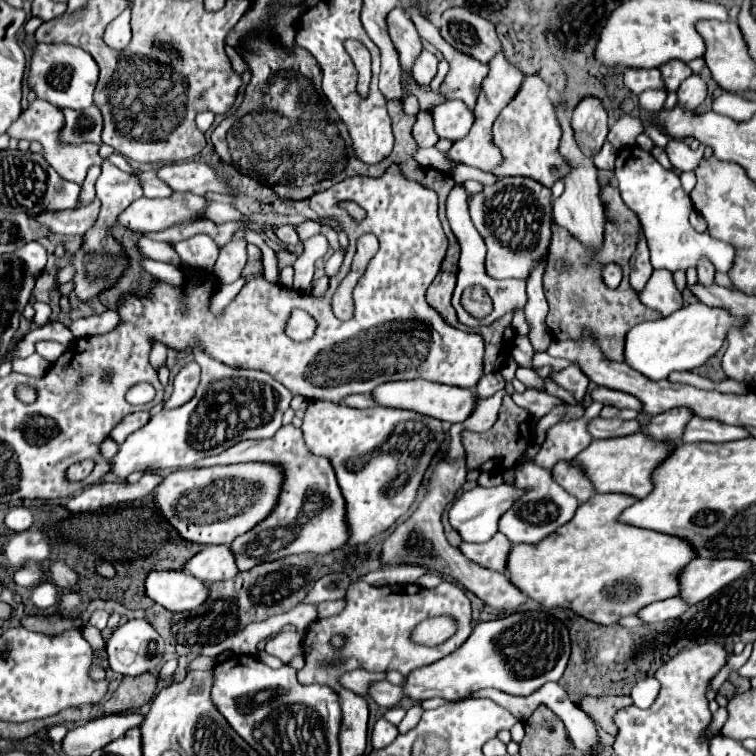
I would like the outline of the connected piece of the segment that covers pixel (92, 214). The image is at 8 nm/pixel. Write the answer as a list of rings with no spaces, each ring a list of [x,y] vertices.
[[[93,200],[91,204],[79,210],[65,210],[65,212],[43,212],[35,216],[39,222],[47,224],[53,232],[61,236],[81,236],[85,234],[97,220],[101,208],[101,200]]]

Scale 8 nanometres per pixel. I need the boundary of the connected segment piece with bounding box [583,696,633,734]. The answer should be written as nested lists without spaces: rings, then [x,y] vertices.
[[[609,696],[609,698],[593,698],[593,700],[585,700],[583,708],[585,712],[589,712],[593,718],[599,720],[601,728],[605,732],[617,734],[617,726],[613,722],[613,716],[617,710],[631,706],[633,700],[629,696]]]

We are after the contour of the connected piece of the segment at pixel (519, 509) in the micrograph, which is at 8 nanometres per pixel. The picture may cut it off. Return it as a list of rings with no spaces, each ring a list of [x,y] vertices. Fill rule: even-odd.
[[[523,462],[523,464],[515,466],[513,486],[521,488],[523,494],[513,502],[513,508],[509,508],[499,520],[499,532],[505,534],[513,544],[541,542],[543,538],[553,534],[559,526],[567,524],[579,506],[579,500],[575,496],[569,496],[569,492],[565,492],[551,478],[551,472],[539,468],[535,462]]]

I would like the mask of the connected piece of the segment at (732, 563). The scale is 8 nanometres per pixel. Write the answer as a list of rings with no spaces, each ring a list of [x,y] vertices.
[[[725,558],[725,560],[691,560],[681,570],[681,592],[679,596],[683,600],[689,600],[689,604],[697,604],[711,594],[719,592],[729,582],[737,580],[743,572],[751,568],[751,562],[737,560],[737,558]]]

